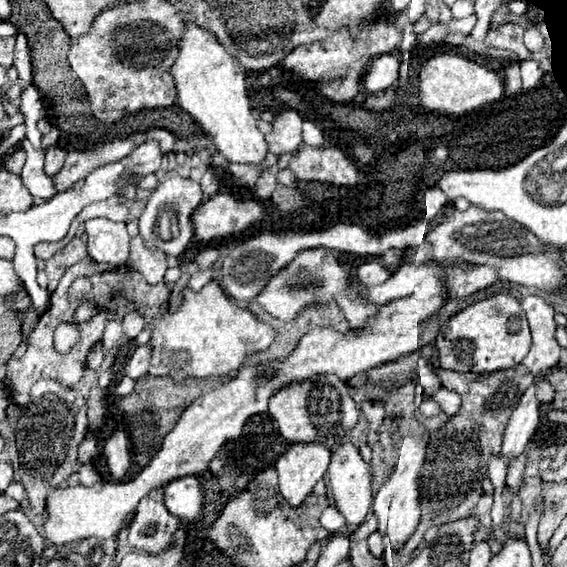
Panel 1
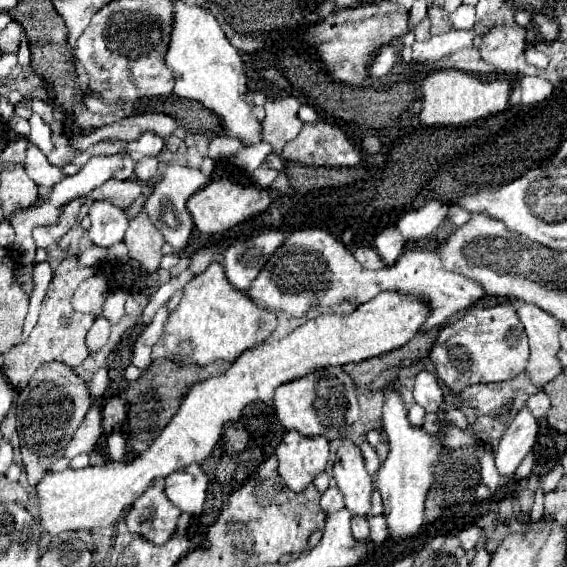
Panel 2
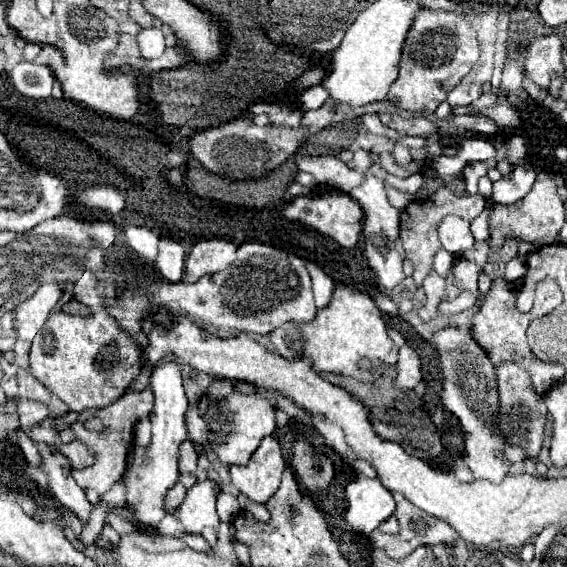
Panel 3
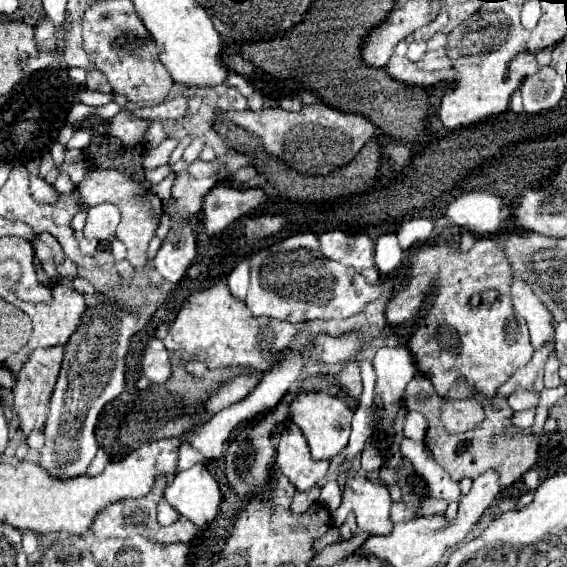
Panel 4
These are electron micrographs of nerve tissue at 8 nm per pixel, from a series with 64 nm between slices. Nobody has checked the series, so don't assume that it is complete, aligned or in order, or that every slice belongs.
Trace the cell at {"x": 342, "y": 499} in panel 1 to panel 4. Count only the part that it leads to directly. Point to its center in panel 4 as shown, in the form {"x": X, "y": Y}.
{"x": 372, "y": 503}

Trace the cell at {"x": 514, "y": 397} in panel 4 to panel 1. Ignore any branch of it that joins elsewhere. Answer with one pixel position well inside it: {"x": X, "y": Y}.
{"x": 546, "y": 393}

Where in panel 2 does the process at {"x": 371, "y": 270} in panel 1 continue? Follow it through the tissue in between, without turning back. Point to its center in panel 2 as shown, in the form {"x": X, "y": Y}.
{"x": 368, "y": 258}

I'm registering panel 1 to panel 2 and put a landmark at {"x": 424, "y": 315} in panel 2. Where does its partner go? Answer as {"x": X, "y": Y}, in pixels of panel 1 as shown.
{"x": 425, "y": 302}

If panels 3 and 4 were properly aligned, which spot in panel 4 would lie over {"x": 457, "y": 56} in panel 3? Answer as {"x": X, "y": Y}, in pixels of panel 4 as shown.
{"x": 102, "y": 46}

